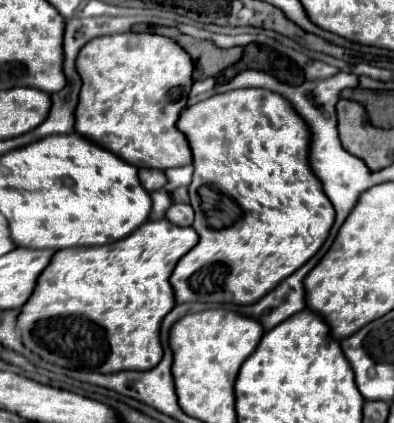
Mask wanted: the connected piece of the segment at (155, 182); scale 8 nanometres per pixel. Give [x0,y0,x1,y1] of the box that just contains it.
[138,169,166,193]

